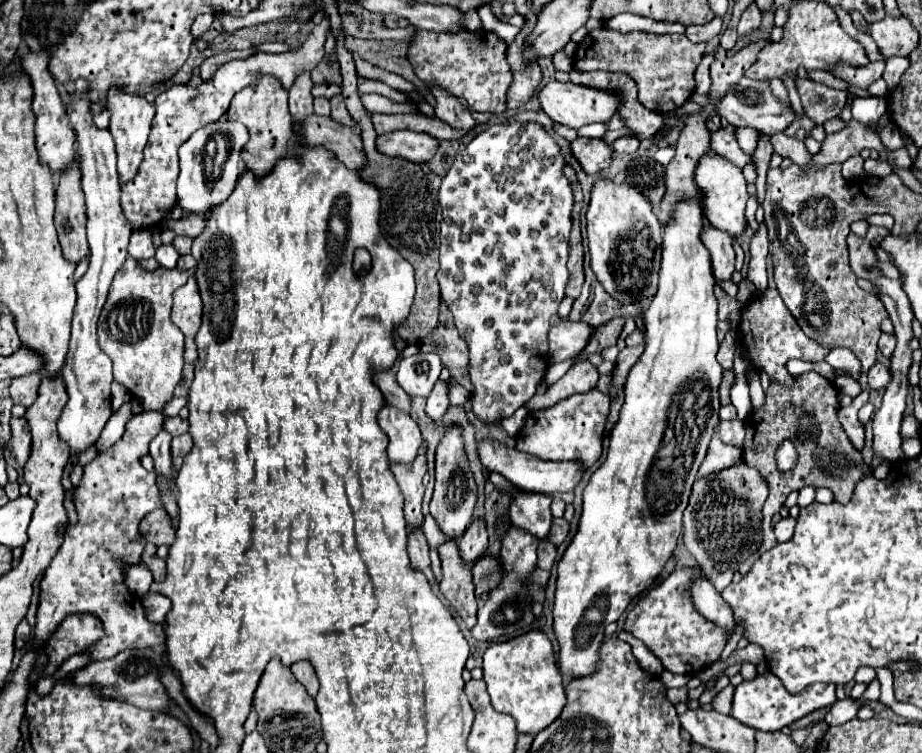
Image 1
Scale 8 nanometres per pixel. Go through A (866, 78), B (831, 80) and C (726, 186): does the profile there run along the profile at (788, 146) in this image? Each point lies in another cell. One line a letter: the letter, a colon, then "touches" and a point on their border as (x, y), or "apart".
A: apart
B: apart
C: apart

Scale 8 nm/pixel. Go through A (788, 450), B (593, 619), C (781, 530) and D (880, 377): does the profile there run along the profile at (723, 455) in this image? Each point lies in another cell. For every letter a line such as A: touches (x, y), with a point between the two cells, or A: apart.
A: apart
B: touches (705, 455)
C: apart
D: apart

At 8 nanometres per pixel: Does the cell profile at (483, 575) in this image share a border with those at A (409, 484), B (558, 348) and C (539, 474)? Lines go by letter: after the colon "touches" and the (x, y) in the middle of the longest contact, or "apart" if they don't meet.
A: apart
B: apart
C: apart

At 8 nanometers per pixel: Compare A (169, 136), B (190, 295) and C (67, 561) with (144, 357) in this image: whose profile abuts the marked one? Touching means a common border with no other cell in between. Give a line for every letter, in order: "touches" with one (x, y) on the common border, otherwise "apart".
A: apart
B: touches (171, 319)
C: touches (152, 411)

